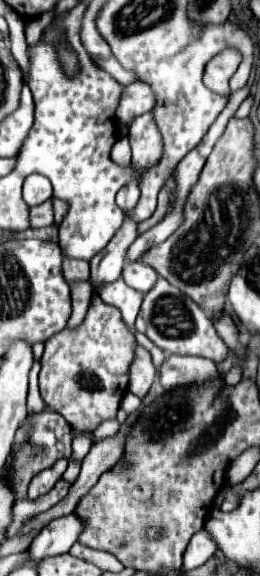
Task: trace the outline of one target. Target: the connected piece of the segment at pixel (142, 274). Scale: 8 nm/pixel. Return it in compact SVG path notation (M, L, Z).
M134 261L128 263L122 271L122 279L126 285L130 285L132 289L140 291L140 293L148 293L154 287L154 281L158 279L156 271L152 267L148 267L142 261Z

